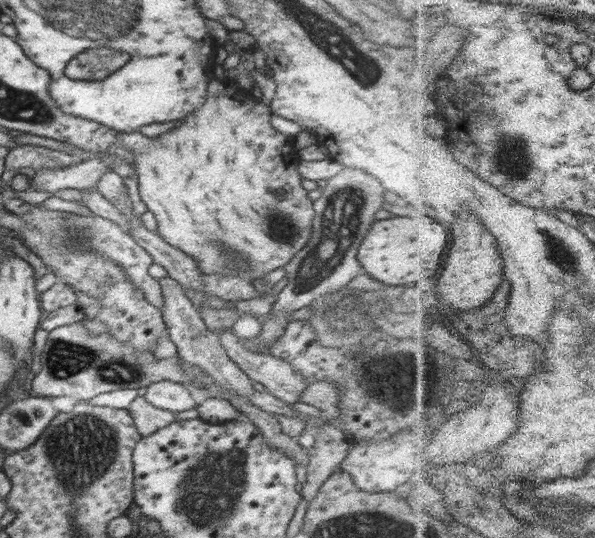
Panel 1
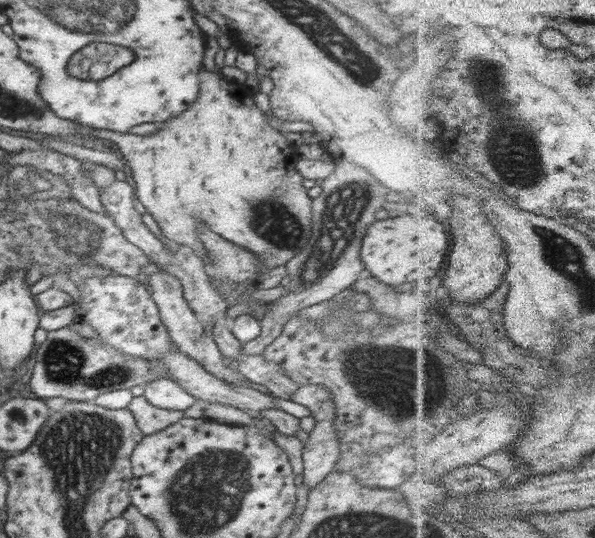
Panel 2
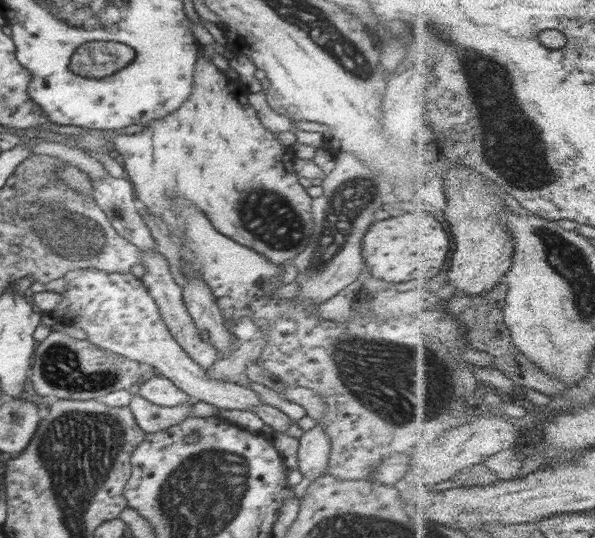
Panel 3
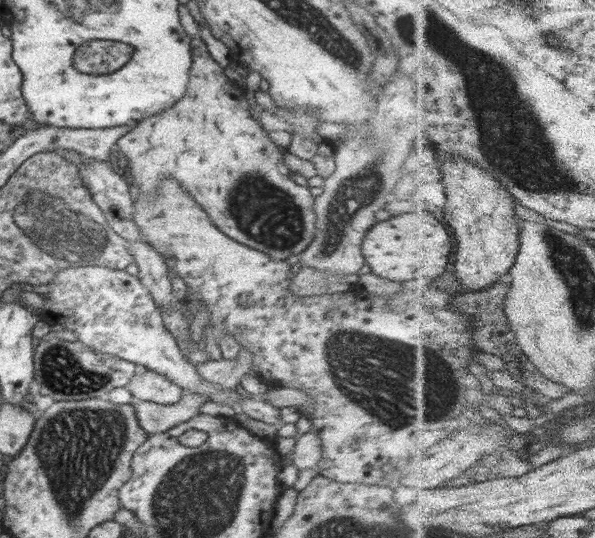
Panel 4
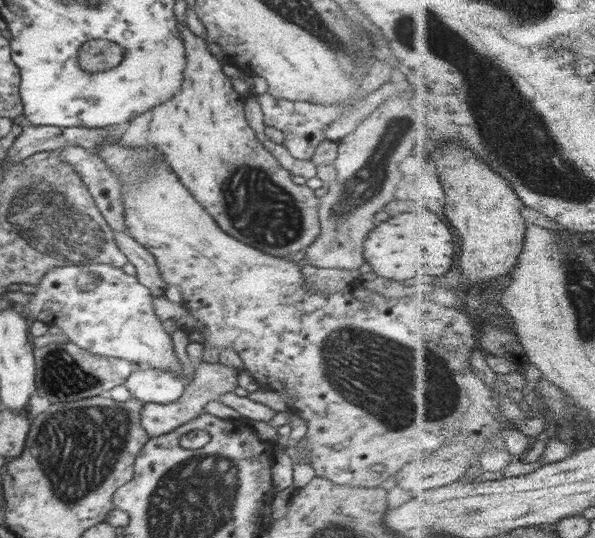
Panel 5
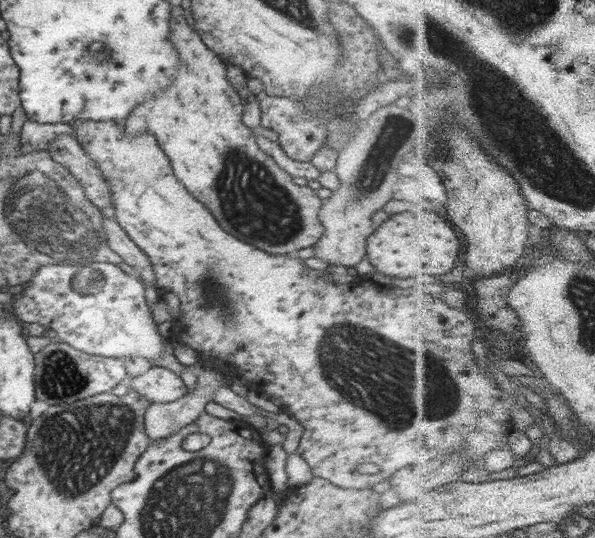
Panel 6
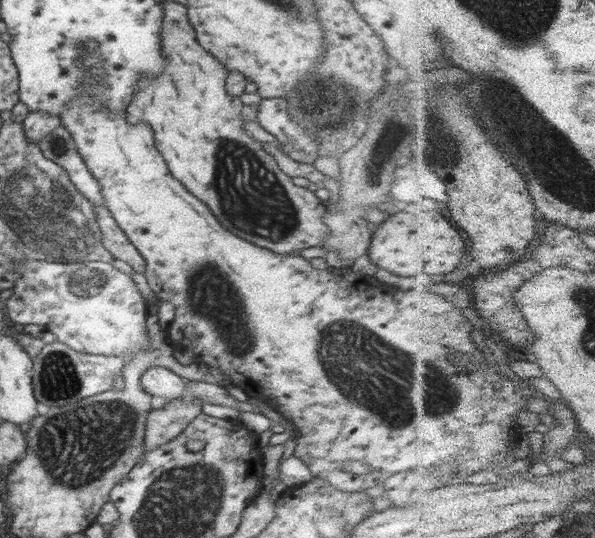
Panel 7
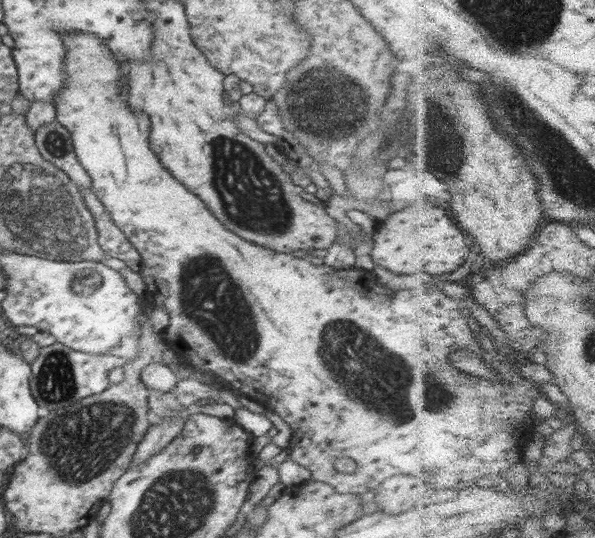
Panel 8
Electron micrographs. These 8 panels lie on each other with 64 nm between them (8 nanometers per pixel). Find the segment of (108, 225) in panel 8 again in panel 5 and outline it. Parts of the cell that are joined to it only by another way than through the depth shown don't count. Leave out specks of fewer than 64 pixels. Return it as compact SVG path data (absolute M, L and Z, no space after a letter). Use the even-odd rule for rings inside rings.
M114 231L114 234L120 251L128 257L128 262L135 266L137 279L146 288L149 288L151 295L154 297L165 297L169 286L160 275L160 269L158 269L158 263L154 259L154 255L131 236L117 231Z

